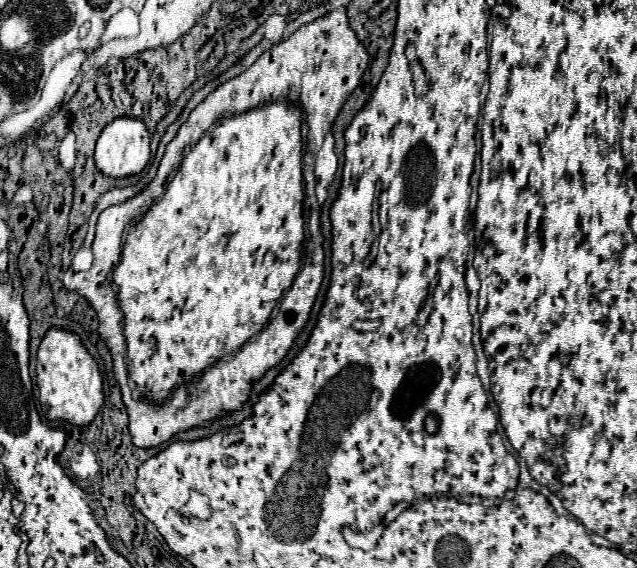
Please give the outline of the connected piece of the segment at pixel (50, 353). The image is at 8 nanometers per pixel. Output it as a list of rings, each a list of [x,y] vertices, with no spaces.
[[[51,327],[37,351],[39,403],[47,419],[65,419],[73,425],[89,425],[103,405],[103,379],[97,361],[89,355],[75,331]]]

